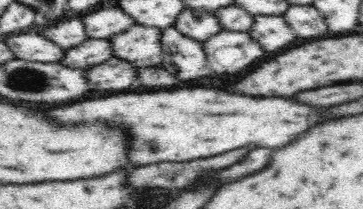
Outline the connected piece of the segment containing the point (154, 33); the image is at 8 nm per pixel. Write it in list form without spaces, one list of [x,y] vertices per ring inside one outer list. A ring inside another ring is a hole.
[[[131,26],[124,34],[111,38],[114,56],[132,62],[136,68],[158,66],[162,62],[161,29]]]

